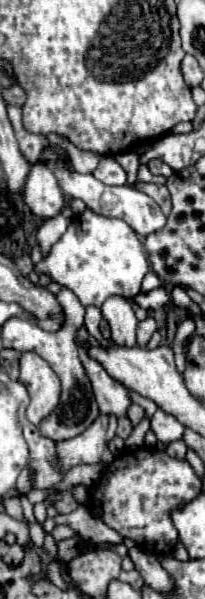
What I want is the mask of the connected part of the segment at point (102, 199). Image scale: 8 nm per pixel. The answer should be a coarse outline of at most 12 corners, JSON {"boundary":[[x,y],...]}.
{"boundary":[[54,148],[42,164],[68,198],[124,220],[138,236],[158,232],[166,216],[132,186],[106,186],[78,174]]}

